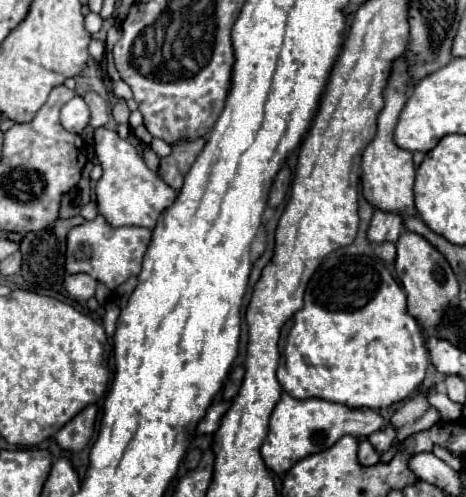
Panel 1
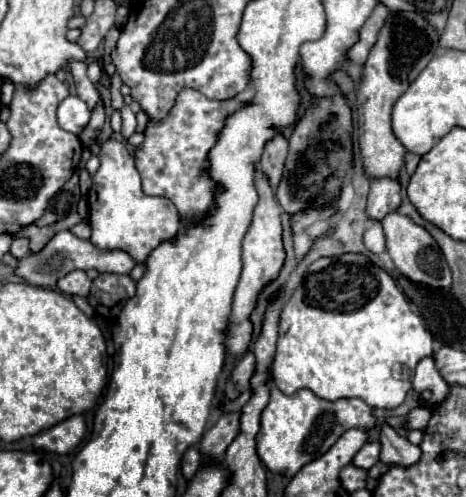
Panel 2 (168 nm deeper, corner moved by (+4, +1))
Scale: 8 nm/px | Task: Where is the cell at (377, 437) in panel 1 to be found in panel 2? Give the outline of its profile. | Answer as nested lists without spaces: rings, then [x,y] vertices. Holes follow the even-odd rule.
[[[366,442],[360,452],[354,456],[352,464],[356,468],[362,468],[362,470],[370,470],[376,462],[378,462],[378,454],[380,454],[380,444],[374,444],[374,442]]]

